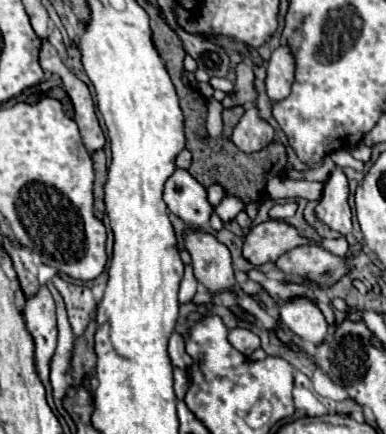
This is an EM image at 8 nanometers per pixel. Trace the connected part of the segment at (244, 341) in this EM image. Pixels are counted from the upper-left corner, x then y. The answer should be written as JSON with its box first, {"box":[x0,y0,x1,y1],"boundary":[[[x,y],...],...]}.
{"box":[228,328,260,356],"boundary":[[[234,328],[234,330],[230,330],[228,342],[230,342],[238,352],[242,352],[244,356],[250,356],[250,354],[260,346],[260,338],[258,338],[254,332],[244,330],[244,328]]]}

